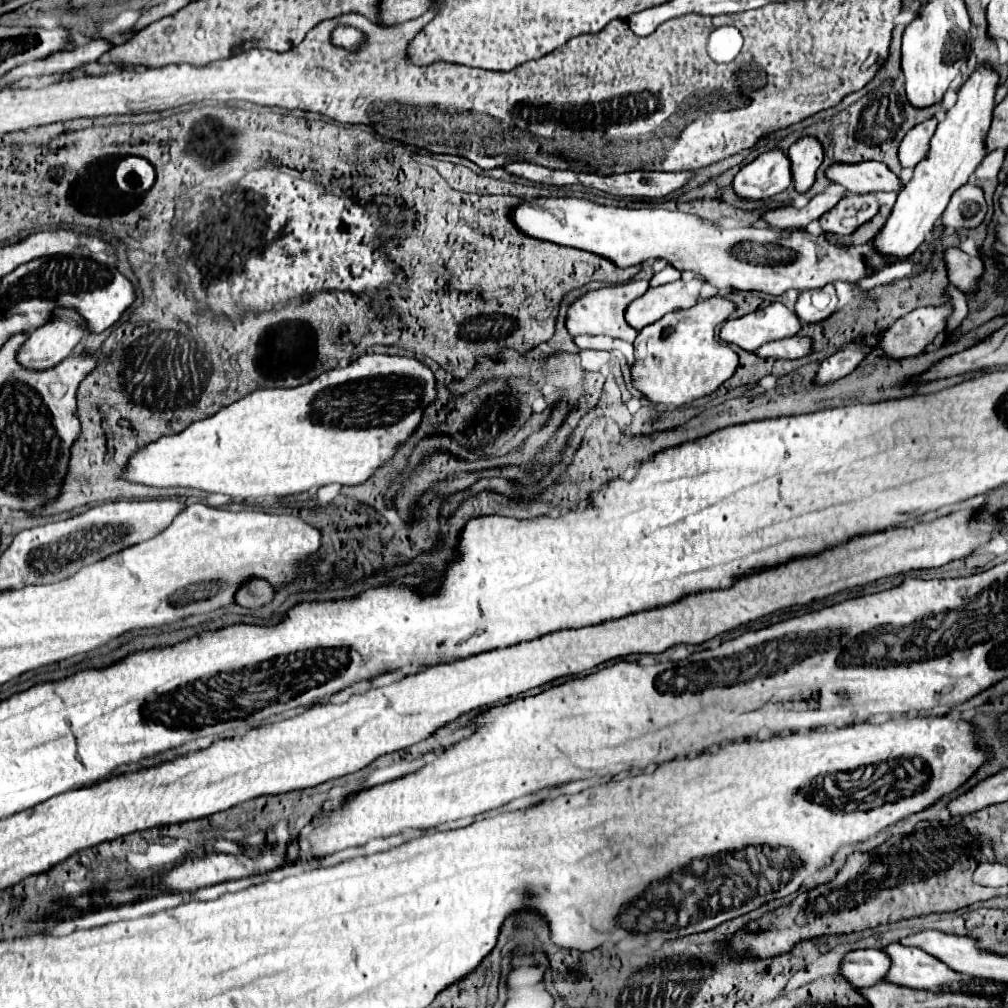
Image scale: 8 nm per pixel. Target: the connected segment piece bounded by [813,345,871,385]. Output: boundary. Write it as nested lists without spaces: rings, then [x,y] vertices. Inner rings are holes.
[[[867,345],[865,351],[855,351],[855,349],[841,349],[835,355],[831,355],[829,359],[825,359],[819,365],[819,371],[813,379],[813,385],[829,385],[833,381],[839,381],[843,377],[847,377],[861,361],[863,357],[871,351],[871,347]]]

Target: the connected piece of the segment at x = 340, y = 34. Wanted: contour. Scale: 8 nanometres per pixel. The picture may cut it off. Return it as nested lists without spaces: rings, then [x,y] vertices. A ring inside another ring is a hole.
[[[337,27],[333,31],[333,43],[345,49],[357,49],[361,43],[361,33],[353,27]]]

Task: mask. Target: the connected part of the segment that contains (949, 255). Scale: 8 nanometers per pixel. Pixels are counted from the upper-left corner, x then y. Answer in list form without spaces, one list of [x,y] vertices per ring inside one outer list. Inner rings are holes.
[[[959,247],[945,249],[945,267],[949,283],[963,293],[979,287],[979,277],[983,275],[983,263],[979,257],[963,253]]]

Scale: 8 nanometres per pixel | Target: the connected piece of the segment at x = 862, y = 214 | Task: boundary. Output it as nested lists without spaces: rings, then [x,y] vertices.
[[[847,195],[837,207],[825,213],[819,223],[823,231],[835,235],[851,235],[857,227],[873,219],[879,211],[875,195]]]

